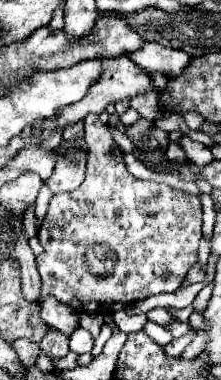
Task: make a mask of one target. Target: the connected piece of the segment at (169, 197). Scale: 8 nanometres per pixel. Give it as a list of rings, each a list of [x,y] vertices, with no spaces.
[[[98,115],[84,119],[84,135],[88,143],[85,179],[75,191],[54,195],[48,213],[38,229],[44,253],[36,259],[42,279],[40,299],[54,295],[60,303],[86,313],[114,313],[130,303],[150,295],[172,293],[184,281],[188,270],[197,262],[202,237],[202,205],[196,195],[134,179],[124,167],[122,151],[112,139],[112,131]]]

